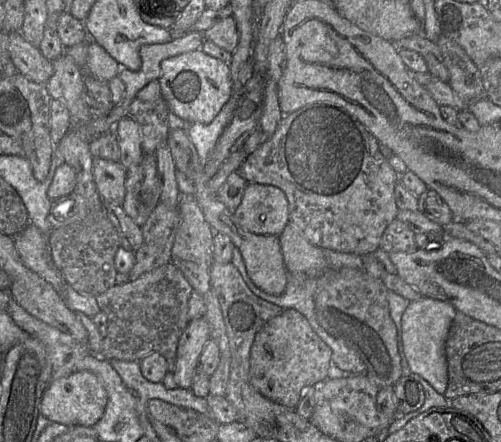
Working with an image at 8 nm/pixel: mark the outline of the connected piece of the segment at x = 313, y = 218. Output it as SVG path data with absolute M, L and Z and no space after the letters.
M309 104L292 114L283 115L273 136L255 152L248 155L236 172L248 183L272 185L283 190L289 204L289 222L296 227L298 232L311 244L322 249L351 253L359 256L375 252L380 248L380 241L386 227L396 218L398 212L394 197L398 175L390 166L388 160L380 152L378 140L356 117L344 109L330 105Z

